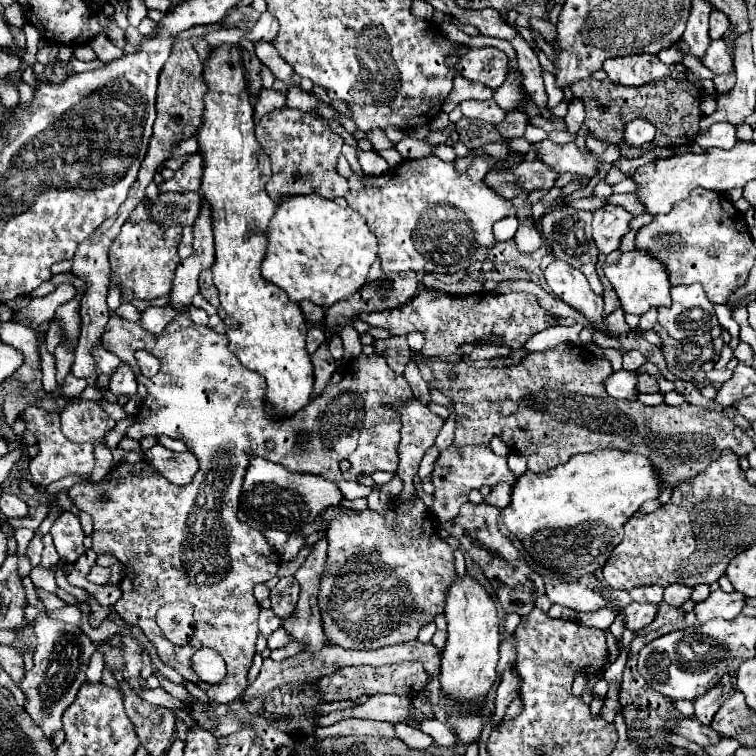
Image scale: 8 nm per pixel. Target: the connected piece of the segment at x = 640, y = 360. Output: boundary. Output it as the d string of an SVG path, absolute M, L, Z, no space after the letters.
M626 351L624 353L624 369L626 371L638 371L646 363L646 357L640 351Z

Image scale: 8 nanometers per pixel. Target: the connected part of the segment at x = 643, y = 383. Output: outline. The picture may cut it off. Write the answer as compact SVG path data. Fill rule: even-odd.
M642 373L642 375L638 377L638 391L640 391L640 393L656 393L656 391L658 391L658 381L656 381L656 377L652 377L652 375L648 375L648 373Z

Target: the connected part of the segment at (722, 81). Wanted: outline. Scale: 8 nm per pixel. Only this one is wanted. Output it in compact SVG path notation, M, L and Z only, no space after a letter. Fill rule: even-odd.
M734 73L724 75L724 77L712 77L712 83L714 83L714 89L716 89L716 95L728 93L734 85Z

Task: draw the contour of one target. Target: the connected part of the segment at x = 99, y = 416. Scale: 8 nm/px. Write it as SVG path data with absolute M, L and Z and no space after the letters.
M100 401L68 403L60 417L62 433L76 443L104 441L106 433L116 427L116 421L102 409Z

